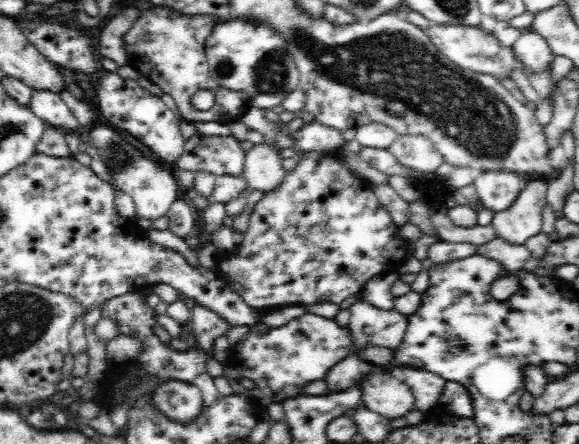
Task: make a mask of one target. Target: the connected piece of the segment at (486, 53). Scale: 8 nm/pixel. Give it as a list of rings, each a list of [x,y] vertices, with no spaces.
[[[431,24],[427,30],[427,36],[431,38],[431,42],[435,44],[435,50],[439,50],[445,58],[449,58],[451,62],[455,62],[461,68],[469,68],[477,74],[489,74],[495,76],[497,80],[501,80],[503,76],[509,78],[511,68],[523,68],[521,62],[515,60],[513,56],[513,48],[503,50],[499,48],[497,40],[485,32],[481,32],[481,28],[477,26],[445,26],[445,24]]]

